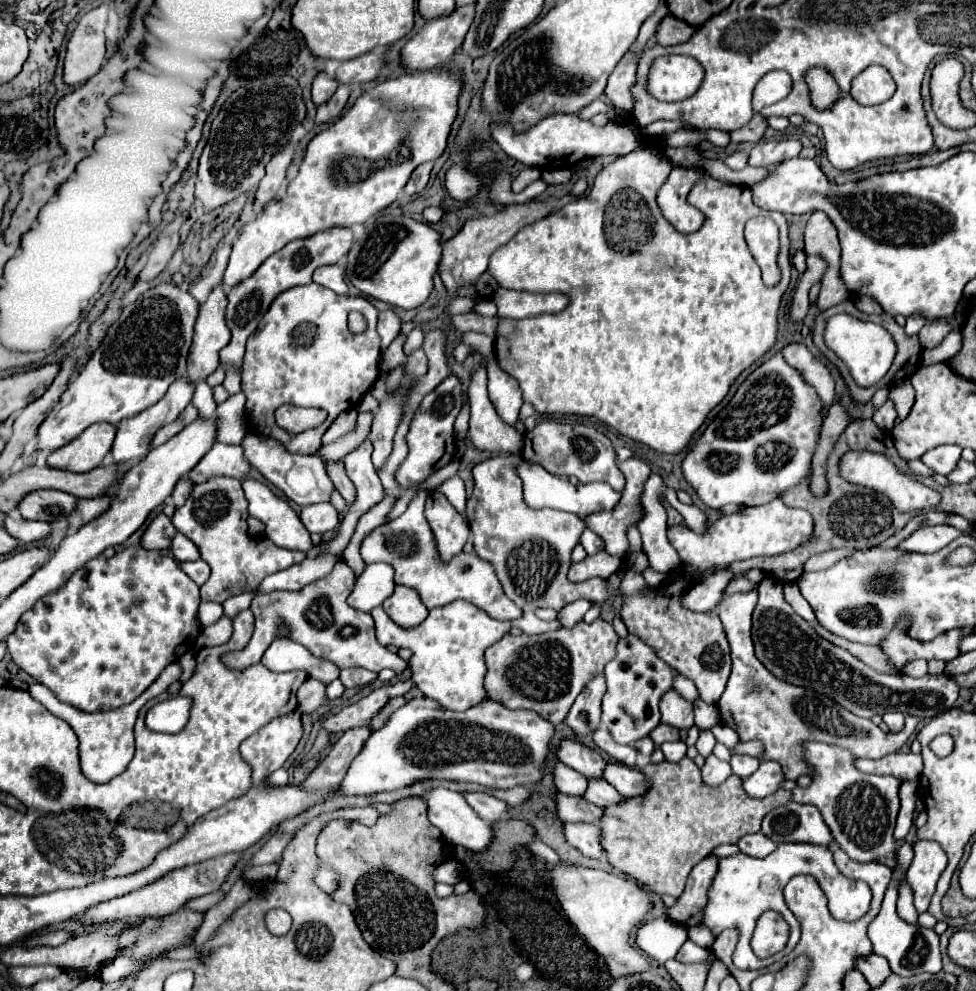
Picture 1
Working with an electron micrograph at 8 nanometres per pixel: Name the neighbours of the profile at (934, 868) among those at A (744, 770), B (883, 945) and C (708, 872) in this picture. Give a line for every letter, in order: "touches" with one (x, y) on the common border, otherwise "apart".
A: apart
B: touches (910, 863)
C: apart

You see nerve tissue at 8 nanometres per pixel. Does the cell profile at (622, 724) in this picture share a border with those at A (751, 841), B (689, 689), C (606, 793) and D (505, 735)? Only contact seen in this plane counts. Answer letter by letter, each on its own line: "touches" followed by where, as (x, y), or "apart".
A: apart
B: touches (672, 678)
C: apart
D: apart

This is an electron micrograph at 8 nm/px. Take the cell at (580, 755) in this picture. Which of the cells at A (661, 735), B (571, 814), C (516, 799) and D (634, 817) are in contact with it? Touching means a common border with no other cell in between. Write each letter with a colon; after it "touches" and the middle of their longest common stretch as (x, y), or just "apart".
A: apart
B: apart
C: apart
D: apart

